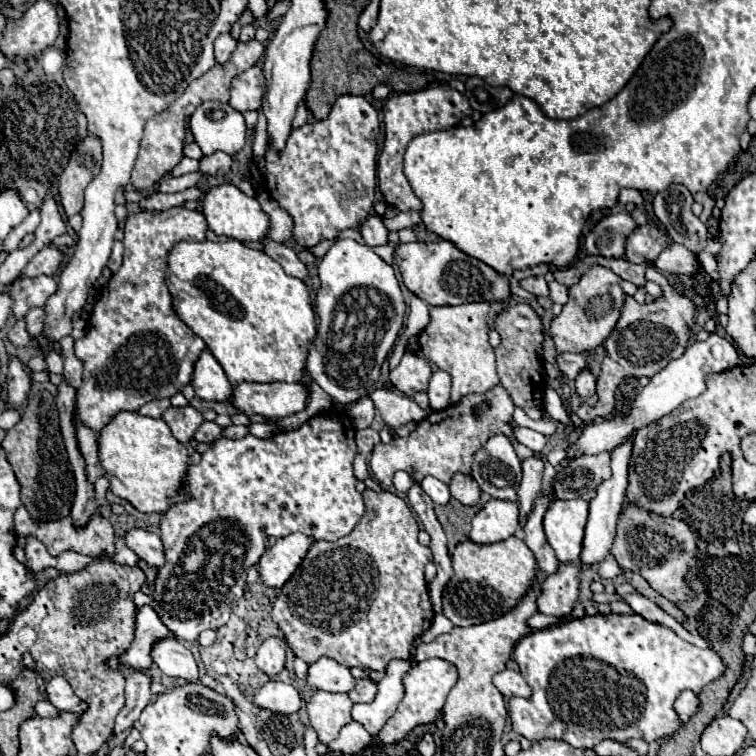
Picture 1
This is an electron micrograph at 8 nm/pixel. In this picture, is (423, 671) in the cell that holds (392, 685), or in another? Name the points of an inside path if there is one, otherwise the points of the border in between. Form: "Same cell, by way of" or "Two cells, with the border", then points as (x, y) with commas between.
Two cells, with the border (377, 737), (378, 732), (394, 716), (399, 703), (404, 699), (405, 688), (402, 680), (415, 663)

